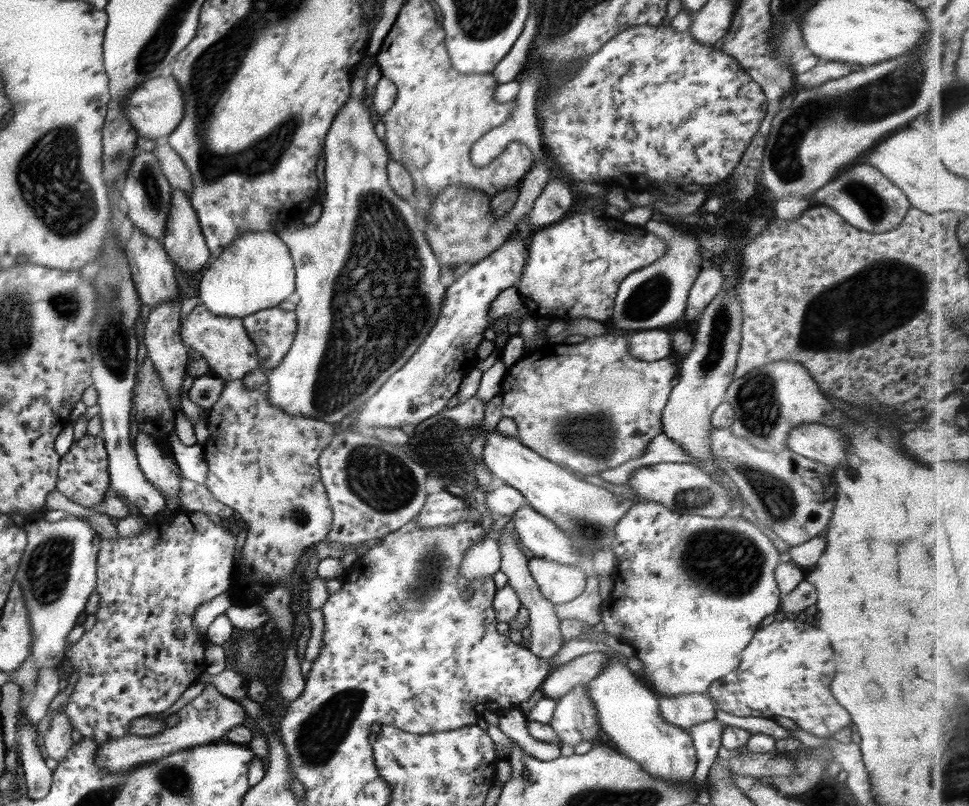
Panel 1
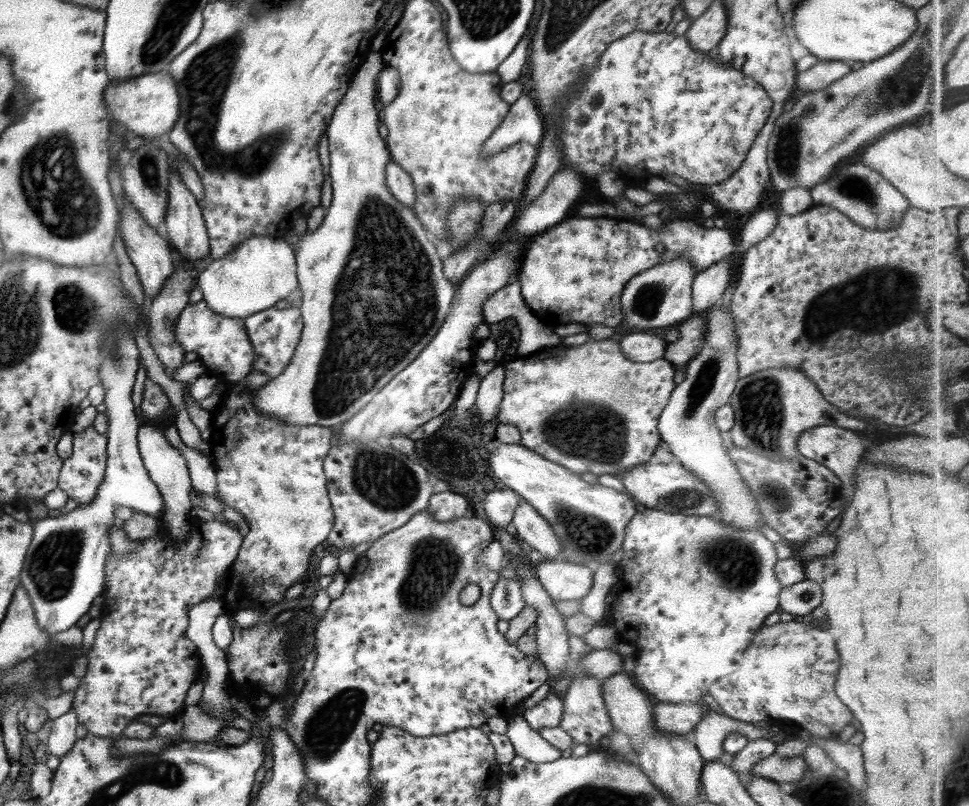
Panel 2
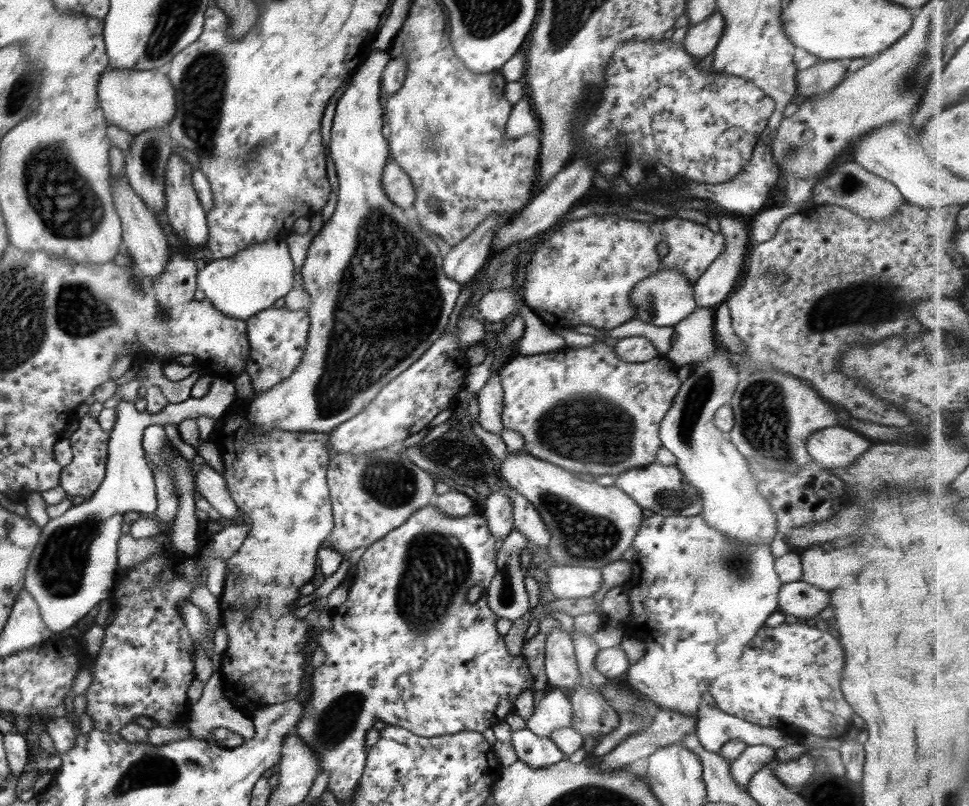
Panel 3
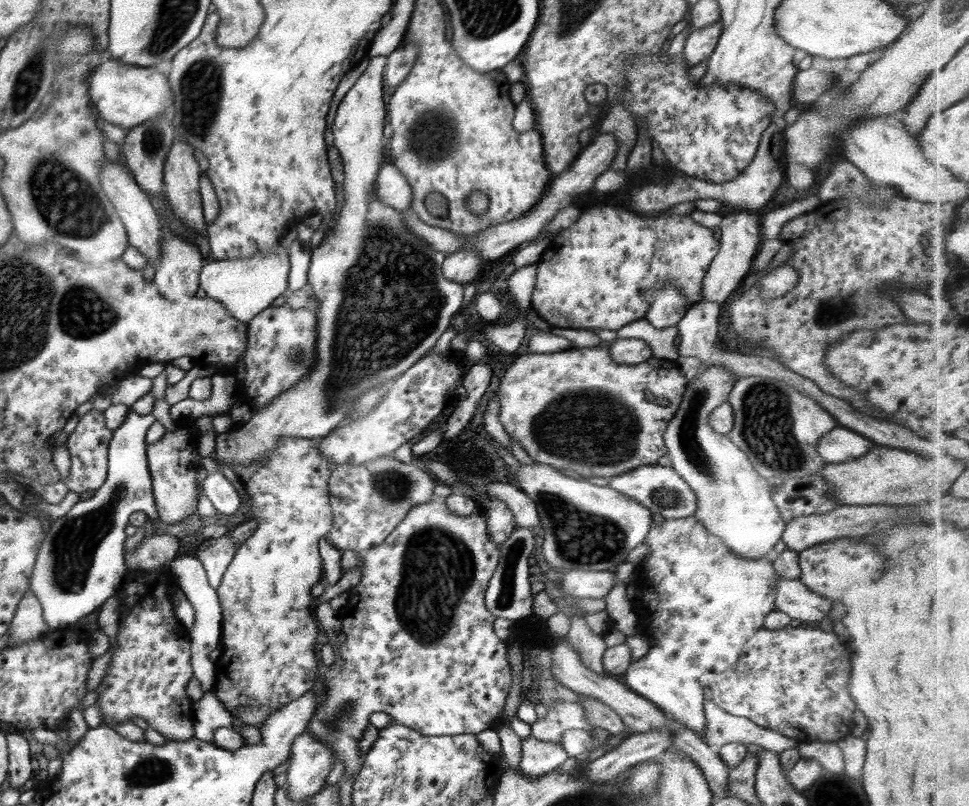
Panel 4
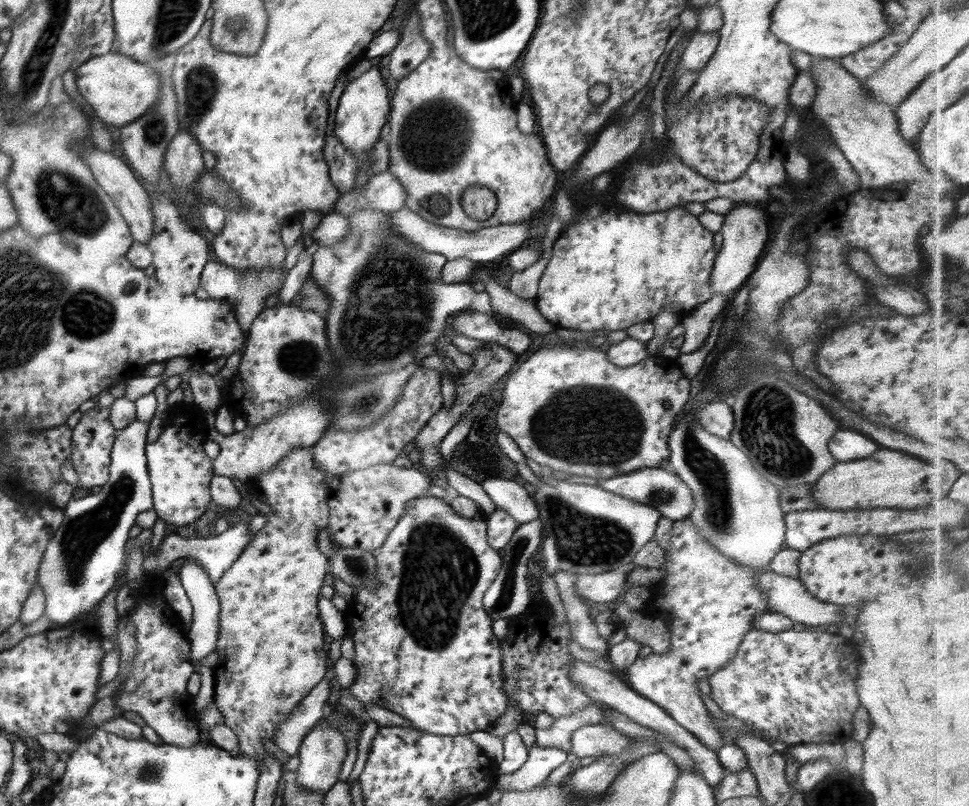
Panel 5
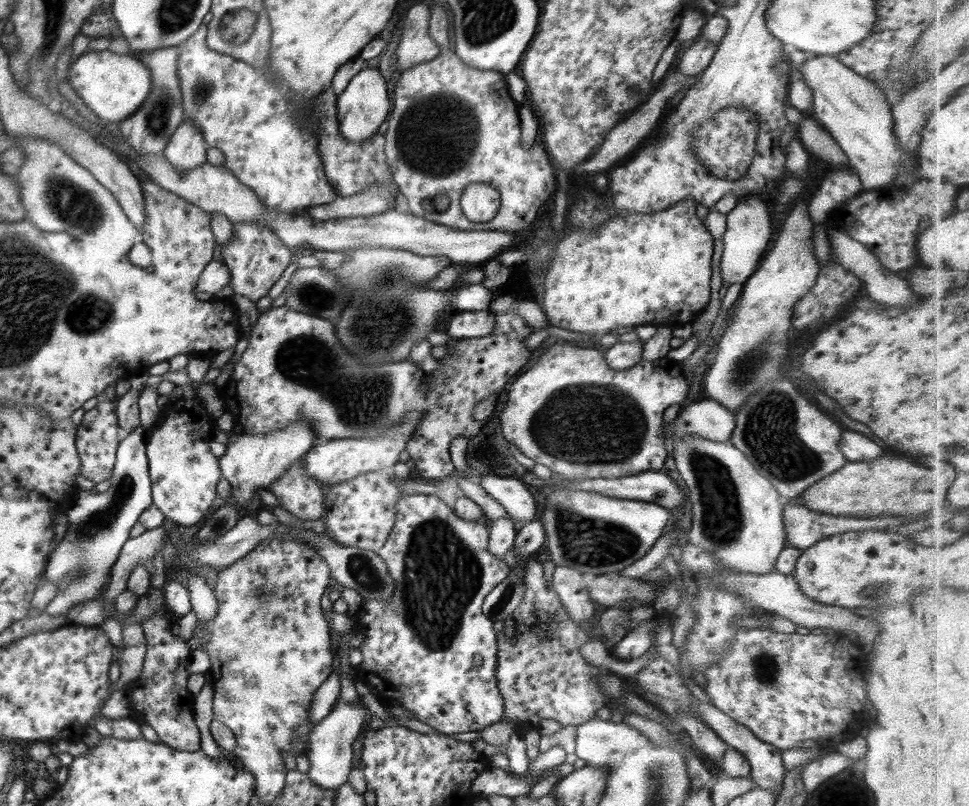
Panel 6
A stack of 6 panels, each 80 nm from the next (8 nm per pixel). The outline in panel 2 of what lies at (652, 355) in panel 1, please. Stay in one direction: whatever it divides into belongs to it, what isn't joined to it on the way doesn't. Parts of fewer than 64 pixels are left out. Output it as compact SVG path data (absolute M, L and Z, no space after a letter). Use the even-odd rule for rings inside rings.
M646 331L631 333L619 341L625 357L634 362L652 362L664 356L668 342L663 336Z

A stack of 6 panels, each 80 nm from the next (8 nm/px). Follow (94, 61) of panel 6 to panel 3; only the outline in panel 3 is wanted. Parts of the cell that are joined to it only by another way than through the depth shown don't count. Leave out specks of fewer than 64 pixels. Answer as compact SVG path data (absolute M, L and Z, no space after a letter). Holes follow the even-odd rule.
M110 67L98 79L97 99L109 124L115 124L132 135L148 129L162 129L176 114L174 87L166 74L158 69L124 70Z

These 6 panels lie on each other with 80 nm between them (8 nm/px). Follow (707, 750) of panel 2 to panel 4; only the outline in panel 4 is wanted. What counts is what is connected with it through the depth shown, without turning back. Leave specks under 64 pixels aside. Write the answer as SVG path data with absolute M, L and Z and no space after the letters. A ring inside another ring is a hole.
M705 700L703 707L706 729L701 737L714 752L718 753L724 744L738 742L757 744L778 755L789 748L797 748L800 743L798 740L788 738L776 731L757 726L746 718L728 715L725 710L710 700Z

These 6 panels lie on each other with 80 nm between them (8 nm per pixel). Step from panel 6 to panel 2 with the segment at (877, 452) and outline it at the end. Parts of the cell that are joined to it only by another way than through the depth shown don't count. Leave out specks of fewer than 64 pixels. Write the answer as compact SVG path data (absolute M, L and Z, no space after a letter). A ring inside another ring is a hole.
M813 426L798 437L796 448L801 456L822 463L841 481L844 496L853 496L855 490L855 469L865 455L866 446L854 431L833 426Z

